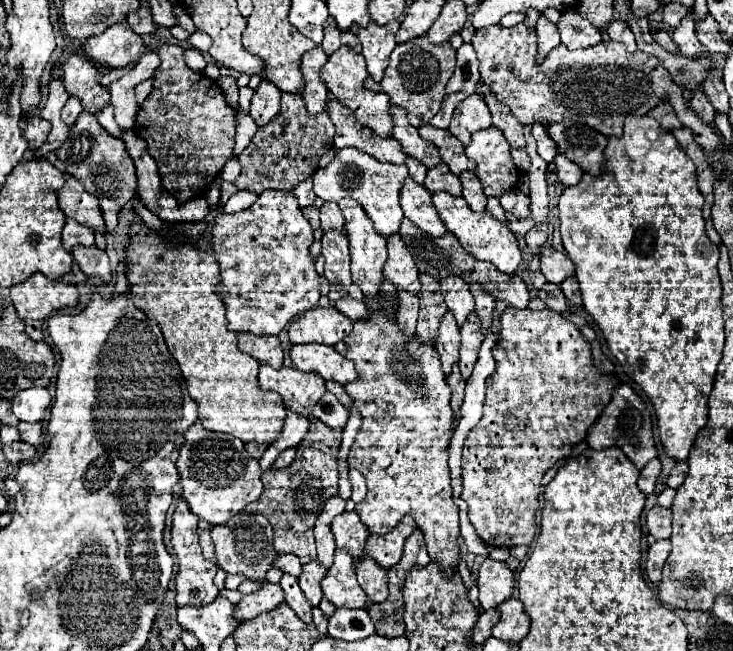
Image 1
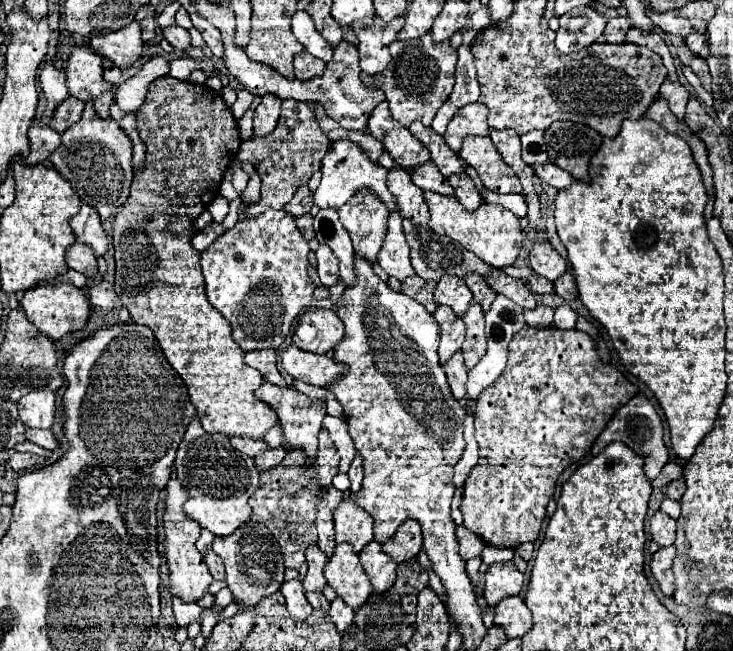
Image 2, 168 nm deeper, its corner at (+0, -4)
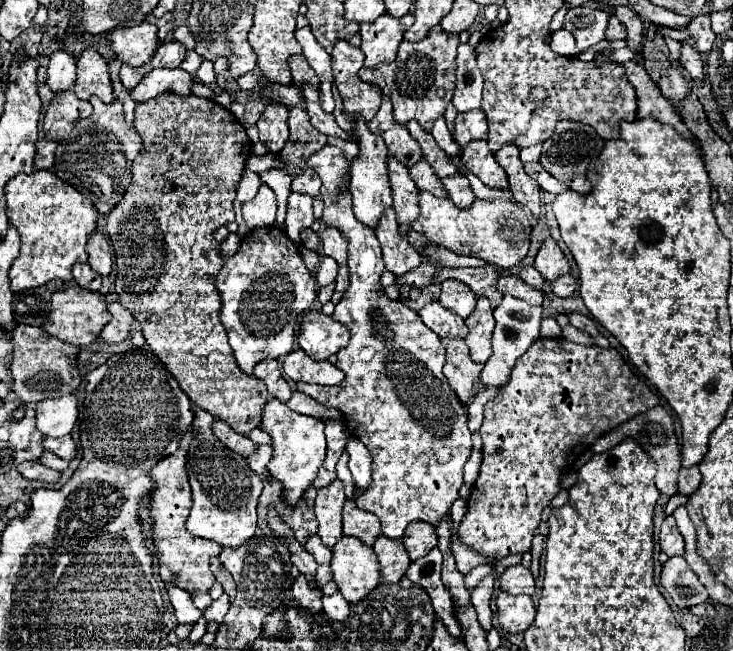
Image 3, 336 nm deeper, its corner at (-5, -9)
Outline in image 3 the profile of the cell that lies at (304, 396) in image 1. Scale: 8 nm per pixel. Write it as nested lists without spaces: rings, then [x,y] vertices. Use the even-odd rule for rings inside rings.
[[[276,398],[266,402],[266,406],[264,406],[260,428],[272,436],[272,446],[274,446],[274,456],[268,464],[268,470],[276,480],[282,482],[282,486],[284,486],[282,496],[292,506],[300,500],[304,490],[312,484],[312,480],[318,474],[318,468],[322,466],[322,462],[326,458],[324,424],[326,422],[320,418],[312,418],[312,416],[292,412],[286,404],[278,402]]]

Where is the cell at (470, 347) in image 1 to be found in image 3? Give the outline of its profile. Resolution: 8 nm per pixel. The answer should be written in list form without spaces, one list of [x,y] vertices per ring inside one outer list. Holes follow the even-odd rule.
[[[478,298],[478,304],[474,312],[466,318],[466,326],[470,328],[470,334],[466,338],[466,346],[470,348],[470,358],[474,362],[488,362],[492,348],[490,348],[490,338],[494,330],[494,316],[492,316],[492,306],[486,302],[486,298]]]

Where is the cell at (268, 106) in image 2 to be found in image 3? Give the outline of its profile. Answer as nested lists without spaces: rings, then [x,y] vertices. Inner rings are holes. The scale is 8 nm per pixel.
[[[266,104],[266,110],[256,126],[260,130],[260,142],[266,150],[278,154],[288,140],[288,108],[282,104]]]

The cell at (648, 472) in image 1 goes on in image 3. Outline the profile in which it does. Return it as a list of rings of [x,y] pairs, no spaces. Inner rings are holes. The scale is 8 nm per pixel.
[[[698,466],[682,468],[682,470],[680,470],[680,474],[678,474],[678,492],[680,492],[680,494],[688,494],[688,496],[690,496],[690,494],[698,488],[700,480],[702,480],[702,476],[700,476]]]

